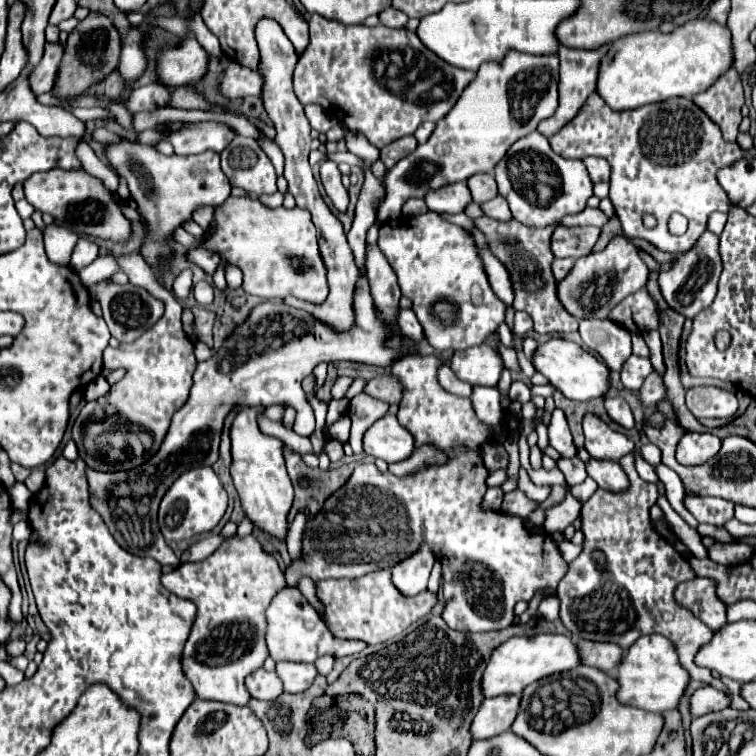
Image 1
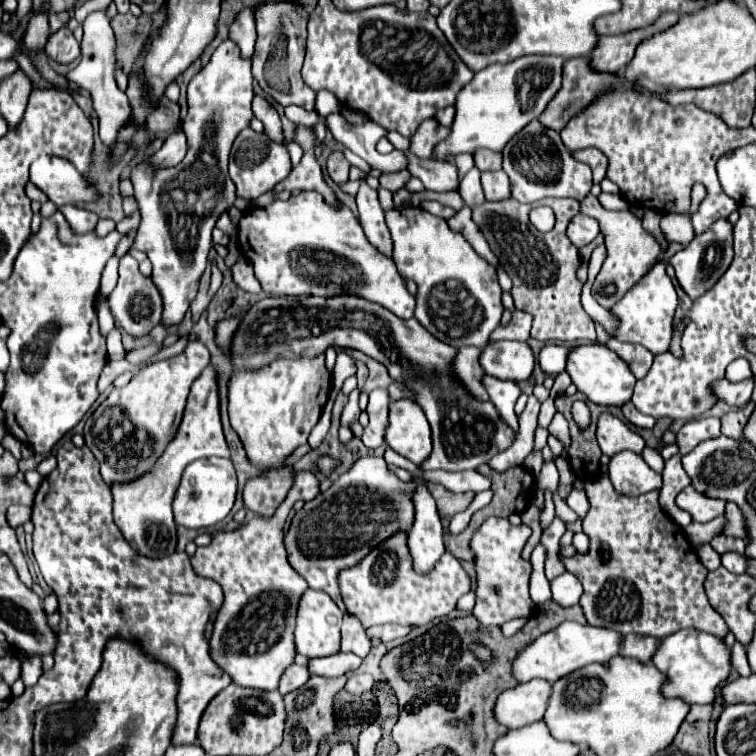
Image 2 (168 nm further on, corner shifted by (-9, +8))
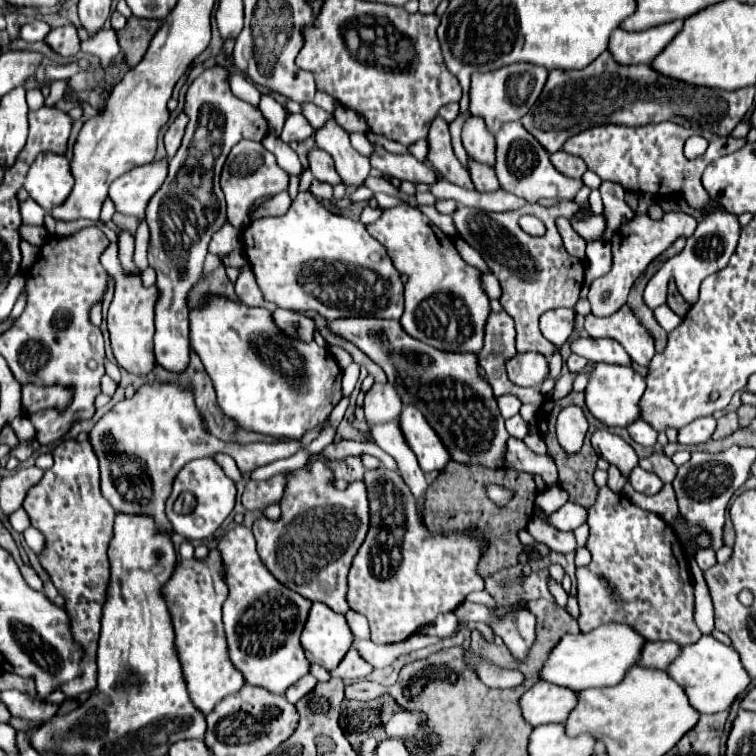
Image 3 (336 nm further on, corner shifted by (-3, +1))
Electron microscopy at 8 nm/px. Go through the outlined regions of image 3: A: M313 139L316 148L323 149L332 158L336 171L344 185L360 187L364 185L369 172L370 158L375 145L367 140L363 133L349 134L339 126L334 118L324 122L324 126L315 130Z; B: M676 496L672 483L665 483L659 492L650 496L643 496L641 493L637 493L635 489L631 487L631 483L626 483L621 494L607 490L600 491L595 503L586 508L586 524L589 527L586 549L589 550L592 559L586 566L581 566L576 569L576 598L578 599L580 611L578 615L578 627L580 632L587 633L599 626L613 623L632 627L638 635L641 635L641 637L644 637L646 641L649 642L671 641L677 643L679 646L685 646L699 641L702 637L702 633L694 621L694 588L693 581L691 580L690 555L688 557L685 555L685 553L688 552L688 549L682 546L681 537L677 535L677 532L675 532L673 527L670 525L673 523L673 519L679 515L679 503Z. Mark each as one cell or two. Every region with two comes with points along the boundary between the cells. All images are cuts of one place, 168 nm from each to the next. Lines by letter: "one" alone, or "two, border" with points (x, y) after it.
A: two, border (350, 134), (350, 144), (361, 154), (369, 158)
B: two, border (621, 494), (623, 493), (642, 508), (658, 514), (669, 524)

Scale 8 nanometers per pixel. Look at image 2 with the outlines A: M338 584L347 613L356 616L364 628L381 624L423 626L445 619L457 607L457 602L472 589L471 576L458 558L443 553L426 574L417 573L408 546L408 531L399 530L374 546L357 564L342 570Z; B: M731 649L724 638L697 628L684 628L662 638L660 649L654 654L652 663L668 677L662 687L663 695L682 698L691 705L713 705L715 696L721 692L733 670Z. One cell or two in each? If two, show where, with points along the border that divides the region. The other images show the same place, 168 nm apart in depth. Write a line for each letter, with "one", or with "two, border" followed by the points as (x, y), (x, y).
A: one
B: one

